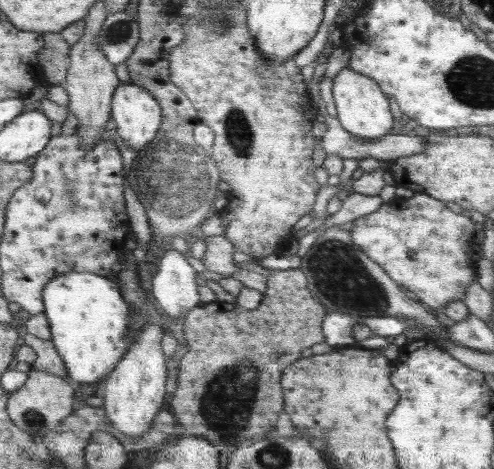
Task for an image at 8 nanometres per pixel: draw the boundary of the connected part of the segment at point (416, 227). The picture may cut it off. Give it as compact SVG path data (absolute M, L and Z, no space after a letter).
M415 193L409 200L406 199L396 199L391 203L382 203L382 206L378 208L375 212L371 214L366 214L357 220L352 222L352 228L349 231L351 235L351 240L356 246L359 246L362 249L362 252L371 258L373 262L376 262L380 266L385 274L392 280L395 280L400 286L405 286L410 292L414 292L419 298L420 303L422 303L429 310L440 310L442 316L442 310L444 306L448 305L452 299L456 298L460 301L464 300L464 295L466 295L466 287L472 283L472 279L476 278L476 260L472 258L470 260L470 251L475 250L475 230L474 222L467 215L467 213L456 214L452 210L448 209L444 202L435 200L431 198L429 194L426 193Z

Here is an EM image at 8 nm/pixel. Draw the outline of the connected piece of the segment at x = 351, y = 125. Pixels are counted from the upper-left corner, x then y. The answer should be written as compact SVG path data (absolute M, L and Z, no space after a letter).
M345 66L333 78L332 94L338 114L337 119L348 134L354 134L364 140L374 140L374 138L382 138L390 133L394 125L390 102L372 78L368 78L364 74L356 74L354 70Z

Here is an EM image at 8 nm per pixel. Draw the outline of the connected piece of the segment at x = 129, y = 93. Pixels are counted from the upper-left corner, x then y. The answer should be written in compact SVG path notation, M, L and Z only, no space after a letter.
M135 82L121 83L114 93L112 114L116 132L126 148L142 152L162 122L160 104Z

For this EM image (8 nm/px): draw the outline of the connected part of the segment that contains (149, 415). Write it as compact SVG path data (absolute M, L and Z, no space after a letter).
M146 322L140 328L137 341L122 358L112 373L104 380L101 395L104 398L106 418L116 430L130 438L142 438L152 428L152 422L160 411L166 396L166 360L161 339L165 330L154 322Z

